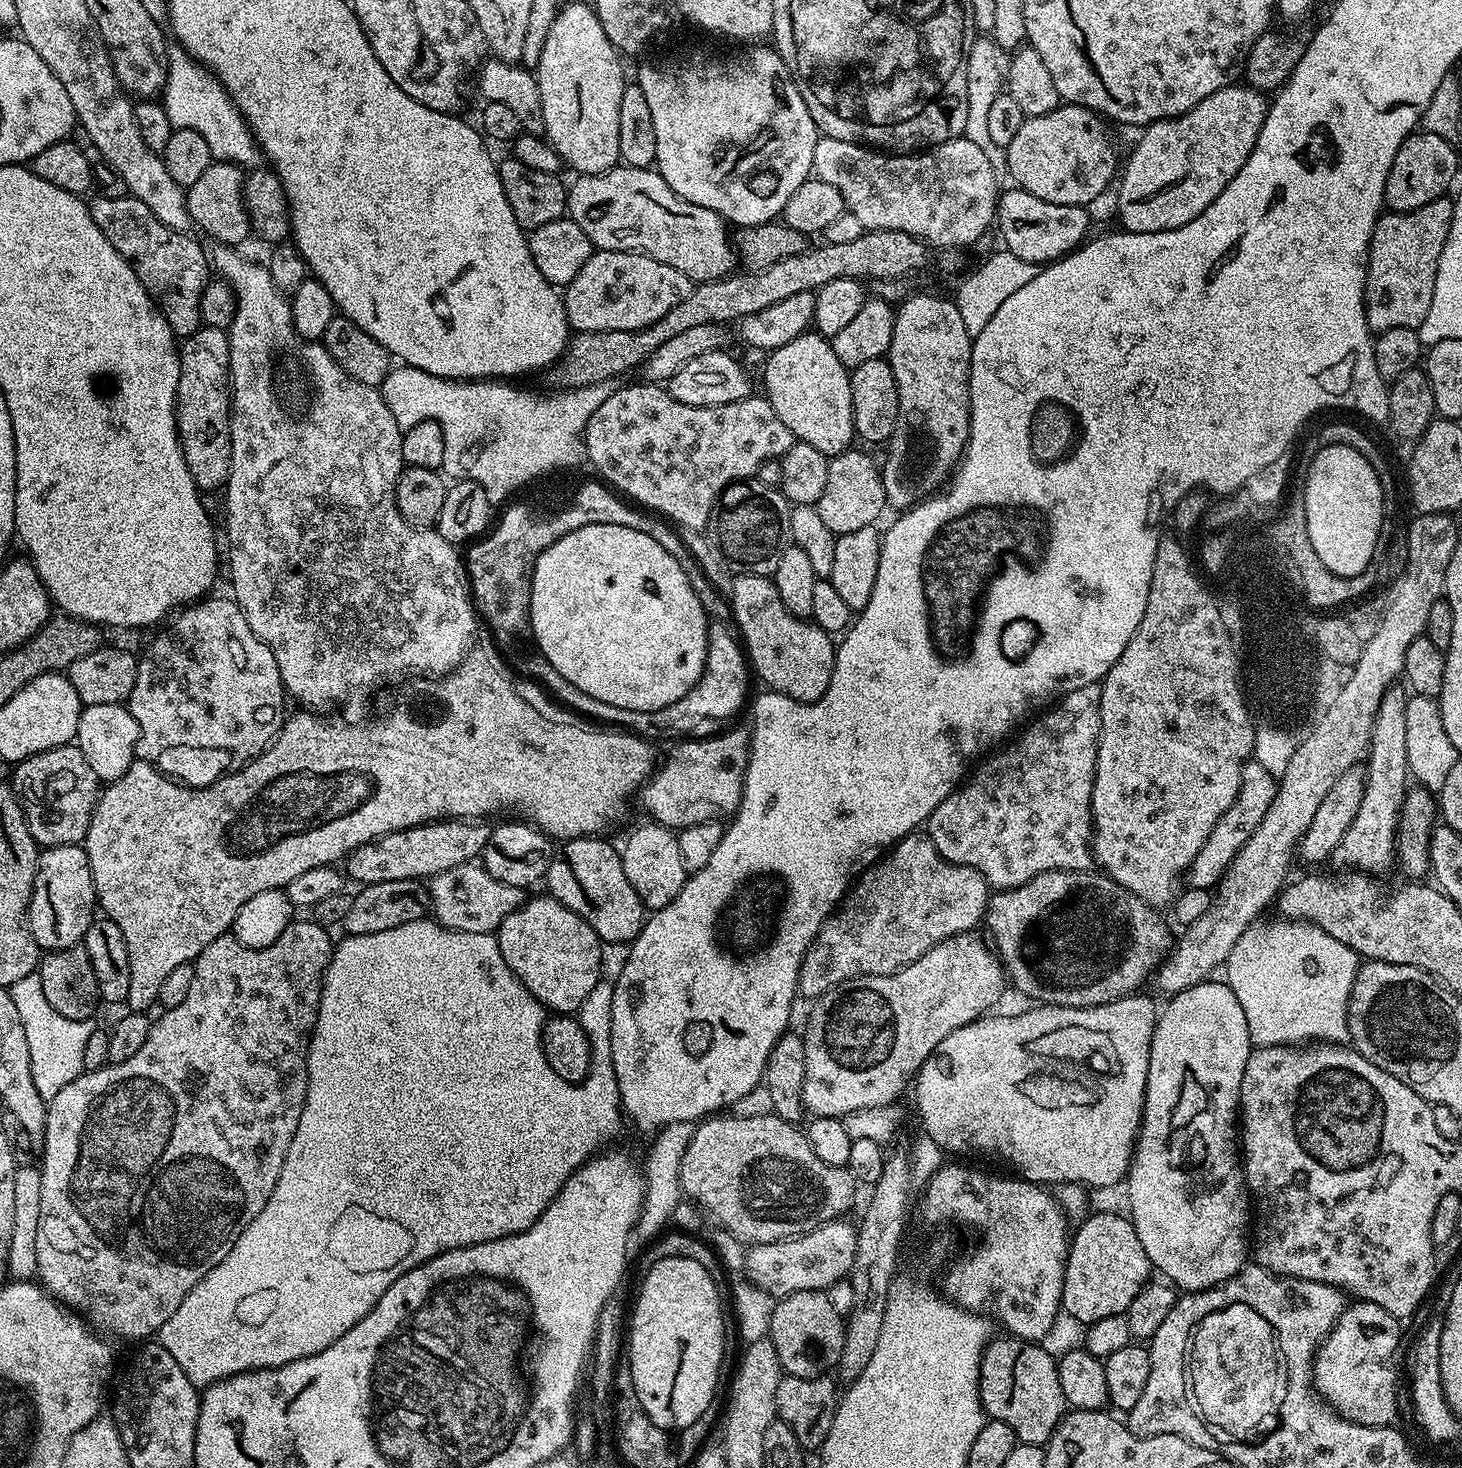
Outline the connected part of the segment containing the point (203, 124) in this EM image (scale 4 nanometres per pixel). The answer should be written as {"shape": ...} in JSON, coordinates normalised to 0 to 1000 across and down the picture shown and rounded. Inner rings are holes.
{"shape":[[[118,31],[114,35],[114,56],[111,63],[111,70],[114,80],[116,80],[118,88],[135,89],[144,99],[146,110],[151,112],[163,112],[168,116],[179,114],[179,104],[175,93],[170,88],[167,78],[161,74],[161,71],[150,57],[150,54],[144,47],[136,44],[125,33]]]}

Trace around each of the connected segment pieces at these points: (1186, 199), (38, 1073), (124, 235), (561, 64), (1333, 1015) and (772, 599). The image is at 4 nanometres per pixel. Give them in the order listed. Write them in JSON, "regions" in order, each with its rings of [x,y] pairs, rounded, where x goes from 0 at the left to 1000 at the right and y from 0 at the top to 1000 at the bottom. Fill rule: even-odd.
{"regions":[[[[841,59],[822,67],[819,72],[808,79],[785,85],[765,120],[765,155],[769,158],[797,158],[819,149],[855,108],[867,72],[865,63]]],[[[23,663],[15,666],[15,669],[10,669],[7,674],[10,685],[12,685],[12,693],[18,703],[18,713],[21,717],[21,732],[23,734],[23,740],[26,743],[27,747],[30,750],[34,750],[42,740],[51,737],[55,731],[57,730],[56,726],[56,715],[59,713],[59,707],[62,707],[64,698],[62,694],[57,696],[51,696],[50,694],[44,693],[37,688],[32,683],[29,676],[29,669],[27,664]]],[[[66,134],[60,139],[60,144],[64,149],[67,157],[73,159],[75,168],[83,173],[90,181],[92,187],[108,208],[114,219],[121,230],[132,229],[138,223],[137,204],[138,198],[144,190],[144,177],[141,169],[129,161],[128,157],[120,158],[114,155],[94,135],[85,134]]],[[[386,2],[373,23],[373,31],[365,48],[371,64],[371,92],[388,114],[400,120],[416,117],[425,111],[423,72],[425,72],[428,52],[424,40],[425,36],[412,20],[407,5]]],[[[873,625],[871,629],[865,630],[865,628],[860,628],[854,631],[850,636],[850,639],[847,639],[847,642],[844,644],[844,647],[841,647],[839,655],[839,660],[840,659],[840,666],[839,670],[842,673],[843,676],[847,680],[847,683],[850,685],[850,691],[852,691],[852,699],[856,705],[857,712],[867,714],[870,711],[877,711],[879,713],[889,713],[893,710],[908,710],[909,711],[919,712],[923,708],[922,705],[922,684],[925,678],[926,666],[930,657],[930,652],[927,649],[923,647],[919,642],[912,639],[910,636],[907,636],[902,631],[899,631],[895,627],[882,627],[880,625]]],[[[504,392],[501,396],[499,420],[503,422],[503,427],[510,442],[514,457],[516,460],[518,458],[527,471],[538,473],[549,480],[555,480],[565,473],[569,457],[572,456],[570,434],[555,422],[540,418],[526,393]]]]}

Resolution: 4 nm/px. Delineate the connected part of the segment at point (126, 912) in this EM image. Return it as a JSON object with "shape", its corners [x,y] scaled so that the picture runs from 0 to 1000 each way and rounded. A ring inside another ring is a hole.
{"shape":[[[326,438],[312,456],[302,463],[285,463],[287,464],[280,477],[272,478],[271,483],[263,491],[257,490],[250,496],[246,493],[226,493],[219,488],[221,487],[213,484],[205,484],[200,488],[199,486],[192,495],[189,503],[181,512],[161,526],[150,529],[141,537],[129,537],[128,534],[113,529],[107,521],[94,516],[90,518],[89,525],[83,527],[83,530],[76,532],[69,539],[56,577],[62,587],[68,621],[73,626],[77,627],[81,634],[83,634],[83,639],[86,639],[86,650],[89,653],[89,677],[86,684],[90,689],[101,690],[101,686],[107,683],[111,669],[114,669],[114,663],[116,663],[119,658],[131,657],[138,650],[138,647],[144,644],[144,642],[154,637],[158,633],[159,627],[163,620],[166,620],[166,617],[168,617],[168,614],[171,614],[174,609],[179,606],[195,606],[201,598],[206,597],[209,593],[229,589],[229,586],[235,587],[245,576],[263,569],[265,567],[285,564],[287,561],[306,556],[334,557],[331,556],[337,556],[339,553],[353,552],[356,559],[367,562],[380,574],[413,568],[416,561],[426,554],[427,545],[431,544],[434,540],[436,542],[449,522],[450,515],[449,518],[448,511],[438,502],[440,501],[433,500],[430,497],[417,497],[413,495],[406,495],[399,487],[386,482],[367,464],[354,459],[351,453],[347,452],[342,448],[343,442],[337,439]]]}

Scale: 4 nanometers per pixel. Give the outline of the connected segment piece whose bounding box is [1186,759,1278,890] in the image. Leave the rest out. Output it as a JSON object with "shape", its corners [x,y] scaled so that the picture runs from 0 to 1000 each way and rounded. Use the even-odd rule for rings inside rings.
{"shape":[[[859,517],[852,520],[845,546],[841,549],[841,552],[839,552],[839,554],[836,554],[830,565],[828,565],[828,571],[825,571],[822,579],[819,579],[819,584],[817,584],[817,587],[813,591],[811,599],[815,604],[829,606],[834,603],[843,586],[848,581],[849,576],[854,573],[855,568],[858,568],[858,565],[860,565],[863,557],[866,557],[866,552],[869,552],[873,543],[873,535],[873,529],[867,527]]]}

